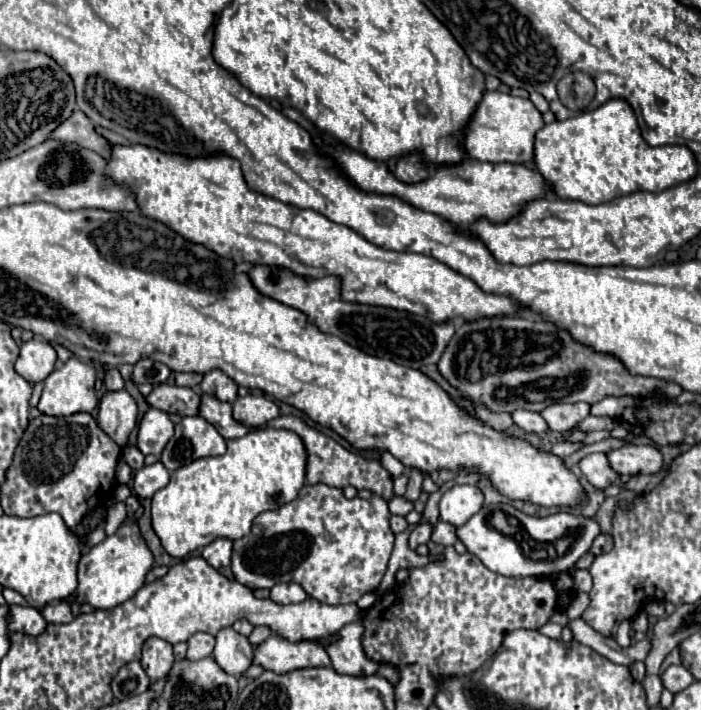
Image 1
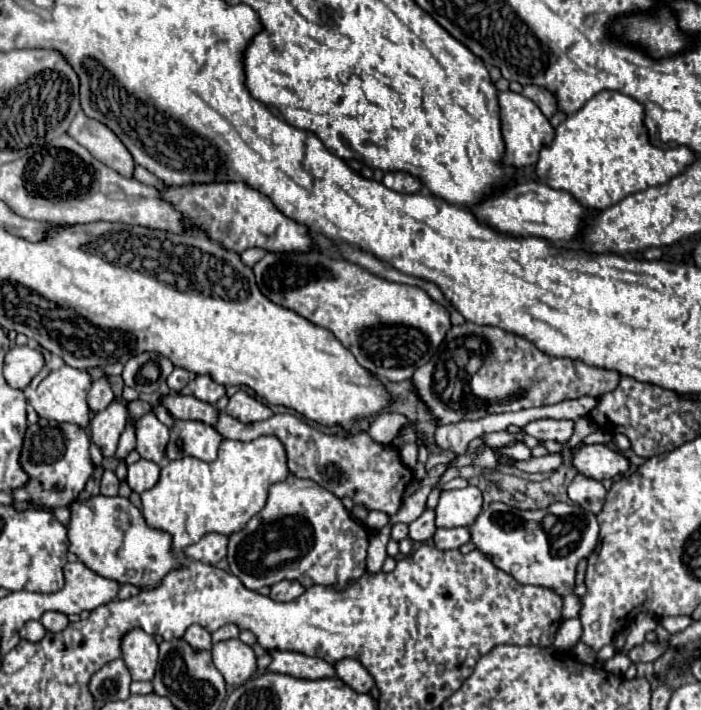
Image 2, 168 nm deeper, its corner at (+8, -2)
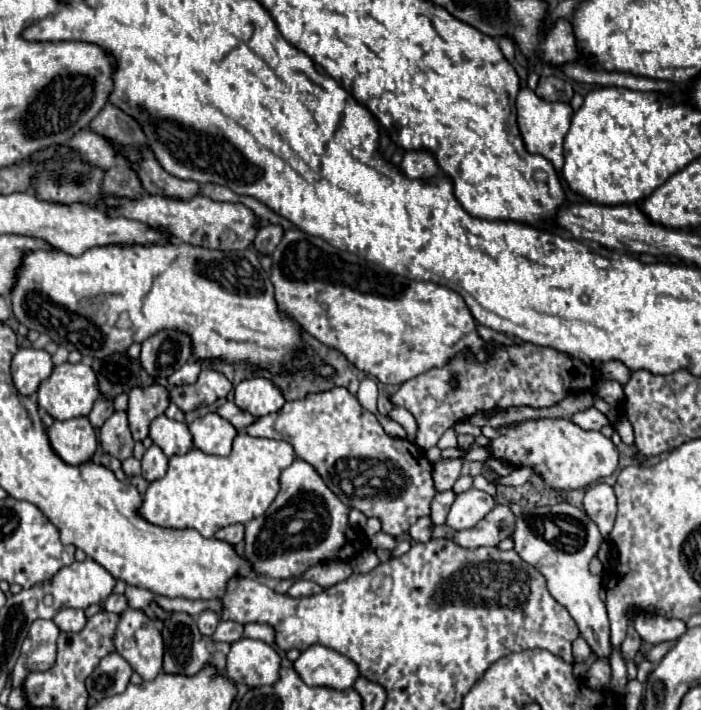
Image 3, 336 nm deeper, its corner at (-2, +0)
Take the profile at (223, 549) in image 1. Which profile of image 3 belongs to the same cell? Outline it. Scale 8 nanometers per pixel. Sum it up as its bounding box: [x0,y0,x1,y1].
[214,524,244,546]

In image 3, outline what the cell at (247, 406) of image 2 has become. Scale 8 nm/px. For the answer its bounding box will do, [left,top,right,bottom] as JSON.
[234,378,284,418]

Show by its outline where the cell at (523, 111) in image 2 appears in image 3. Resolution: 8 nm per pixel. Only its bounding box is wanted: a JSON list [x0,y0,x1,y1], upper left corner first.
[516,88,574,170]

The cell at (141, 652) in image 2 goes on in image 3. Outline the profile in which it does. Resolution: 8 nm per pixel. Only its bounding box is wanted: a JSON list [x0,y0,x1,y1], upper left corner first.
[114,608,164,680]

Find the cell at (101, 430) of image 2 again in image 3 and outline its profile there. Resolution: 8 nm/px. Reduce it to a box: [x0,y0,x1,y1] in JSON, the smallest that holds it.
[100,412,134,460]

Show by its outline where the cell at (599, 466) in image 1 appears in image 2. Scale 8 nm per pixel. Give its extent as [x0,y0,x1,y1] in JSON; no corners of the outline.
[568,474,606,514]

